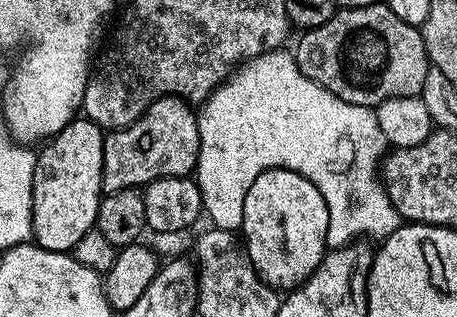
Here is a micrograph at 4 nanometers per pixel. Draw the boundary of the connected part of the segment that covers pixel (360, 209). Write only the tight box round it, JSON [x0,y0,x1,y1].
[196,49,404,248]

